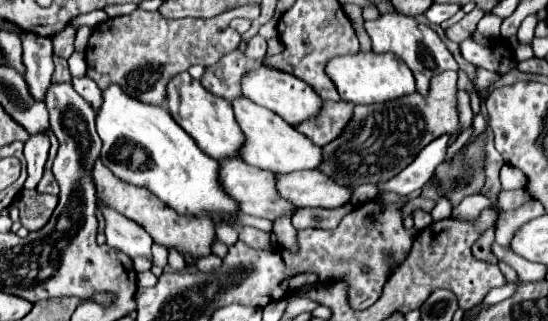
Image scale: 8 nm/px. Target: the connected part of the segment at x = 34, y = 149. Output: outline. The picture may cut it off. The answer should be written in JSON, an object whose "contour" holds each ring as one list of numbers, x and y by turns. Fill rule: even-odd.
{"contour":[[30,136,30,140,24,144,24,156,28,162,28,178,24,182,24,188,36,188,36,184,40,182,48,150,50,150,48,136]]}

